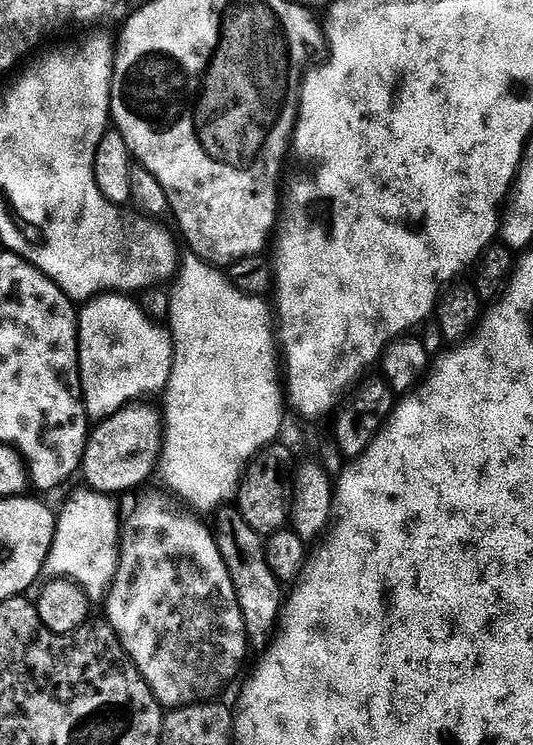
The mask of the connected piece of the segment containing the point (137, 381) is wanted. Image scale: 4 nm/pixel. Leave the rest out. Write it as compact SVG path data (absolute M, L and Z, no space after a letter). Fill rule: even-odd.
M124 294L92 298L79 309L80 395L93 421L101 422L128 404L163 393L172 373L172 333L148 321L148 316Z

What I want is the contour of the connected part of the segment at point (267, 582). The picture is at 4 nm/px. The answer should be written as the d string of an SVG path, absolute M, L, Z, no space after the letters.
M224 506L215 513L214 518L216 518L216 524L214 523L216 545L222 554L222 562L226 562L226 570L230 570L234 594L238 594L238 606L242 606L242 618L249 641L253 645L260 643L263 645L273 633L279 619L282 607L282 592L280 596L282 583L267 564L262 537L254 530L250 530L250 526L246 526L240 511L232 506Z

